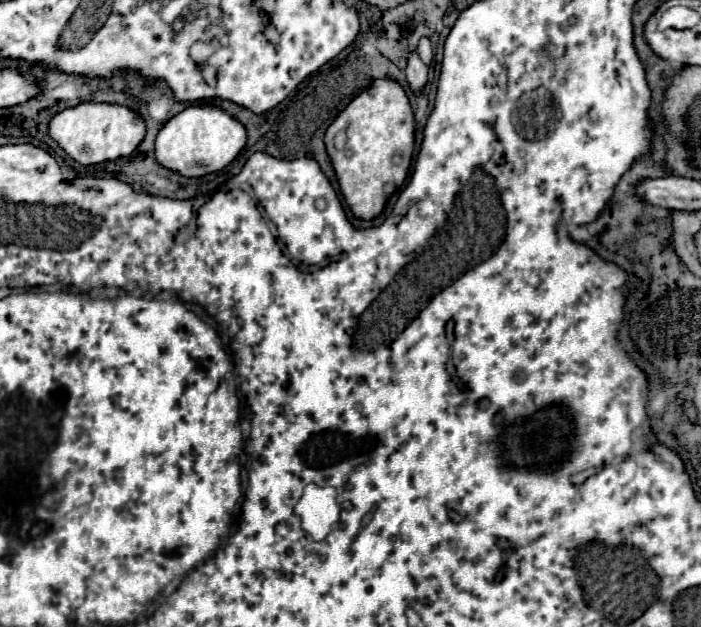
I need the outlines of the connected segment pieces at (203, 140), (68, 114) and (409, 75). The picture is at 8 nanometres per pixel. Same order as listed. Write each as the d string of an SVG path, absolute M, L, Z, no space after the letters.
M188 107L172 117L156 137L156 161L182 177L204 177L230 165L246 145L240 121L216 107Z
M80 103L54 115L48 125L48 135L70 159L88 167L106 161L116 161L120 157L130 157L144 139L146 127L144 121L126 107L106 103Z
M416 53L410 55L408 67L404 69L404 73L406 73L406 81L408 81L410 89L412 89L414 93L422 93L422 89L424 89L424 85L426 85L428 69L426 69L426 65L420 61L420 57L418 57Z

